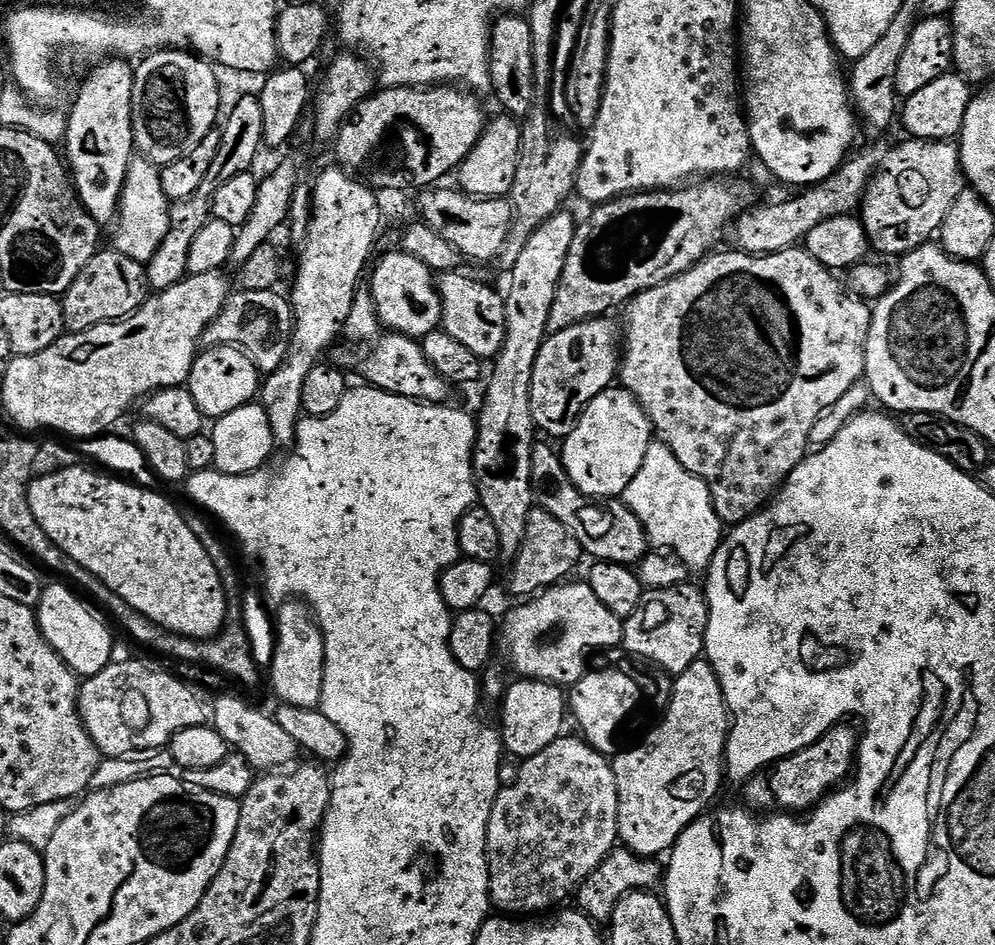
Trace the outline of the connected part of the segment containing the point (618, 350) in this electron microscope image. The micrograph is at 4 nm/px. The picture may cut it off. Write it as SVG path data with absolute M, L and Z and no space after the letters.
M597 318L551 333L538 350L530 386L532 421L553 441L563 441L574 430L584 408L598 394L613 387L622 359L622 328L612 318Z

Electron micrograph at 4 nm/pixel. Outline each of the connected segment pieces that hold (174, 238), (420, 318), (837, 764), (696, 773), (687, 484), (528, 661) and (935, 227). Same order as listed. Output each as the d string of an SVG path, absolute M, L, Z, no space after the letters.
M259 95L244 96L232 108L232 113L222 124L222 146L218 150L218 158L214 158L214 166L210 166L210 174L206 174L206 182L194 193L189 200L178 200L171 205L170 228L162 246L154 254L154 258L146 266L148 287L152 290L174 286L185 276L189 275L188 259L190 246L194 246L194 238L198 238L198 230L206 226L210 219L210 201L214 186L222 180L234 178L234 174L242 174L253 167L256 155L262 152L262 106Z
M396 250L378 260L375 261L376 269L375 264L371 269L370 283L381 325L393 333L413 338L437 331L441 327L442 302L438 280L432 269L403 250Z
M844 722L837 724L809 748L803 748L793 756L779 760L771 769L772 777L769 780L764 774L753 776L746 784L747 807L752 810L760 810L760 807L768 808L772 804L773 796L777 806L780 807L777 809L788 814L804 814L815 808L833 790L839 789L853 775L858 747L857 729L855 732L846 725L847 723Z
M706 658L695 660L690 666L686 666L684 672L679 673L675 677L672 686L672 701L668 703L668 707L663 709L662 715L659 717L660 725L649 734L645 740L641 739L635 748L629 748L627 752L621 752L619 756L612 760L612 769L614 770L614 778L618 782L618 830L620 831L618 840L625 848L629 848L635 856L647 856L649 858L660 858L665 854L671 853L676 840L686 829L705 815L706 807L716 796L716 791L720 788L720 783L726 780L726 753L728 750L728 733L730 731L730 713L728 704L724 700L724 691L720 685L718 674L712 669L711 662Z
M653 442L648 447L646 458L642 462L642 470L634 474L634 482L626 486L622 499L626 507L638 518L638 522L642 522L648 535L649 545L653 549L671 550L690 570L696 570L696 568L704 570L712 563L714 554L720 548L722 525L714 510L708 483L690 474L664 444Z
M561 582L539 593L502 620L502 648L508 651L517 677L571 686L584 679L591 652L623 645L624 620L598 602L587 582L572 583Z
M911 138L905 141L905 144L900 144L887 153L883 164L868 181L858 209L858 219L866 230L869 245L875 251L877 248L888 256L896 256L895 258L903 258L929 243L939 233L958 194L966 188L966 177L963 168L960 167L960 149L955 143Z

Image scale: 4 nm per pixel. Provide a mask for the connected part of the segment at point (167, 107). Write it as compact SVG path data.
M188 50L150 52L135 65L132 138L143 159L157 166L173 164L214 131L221 119L220 80L215 71L209 61Z

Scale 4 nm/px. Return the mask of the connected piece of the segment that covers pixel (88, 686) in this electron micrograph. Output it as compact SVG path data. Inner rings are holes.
M120 660L108 664L102 671L87 677L80 686L80 720L96 743L101 757L115 758L133 754L148 754L155 748L167 749L174 734L191 728L202 728L209 723L210 712L200 696L188 684L183 684L172 672L155 668L144 660Z

